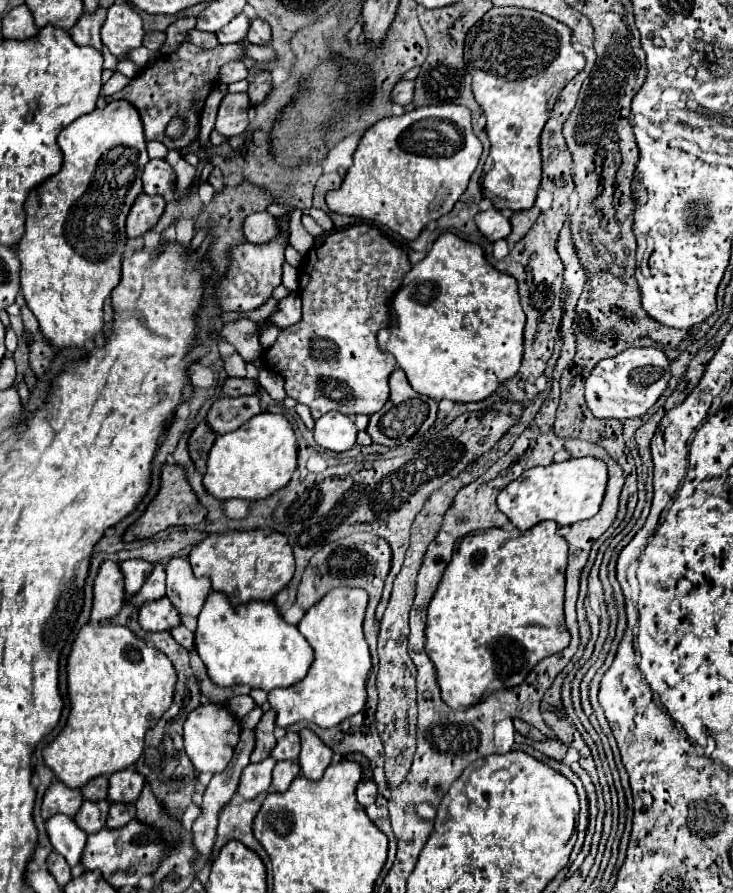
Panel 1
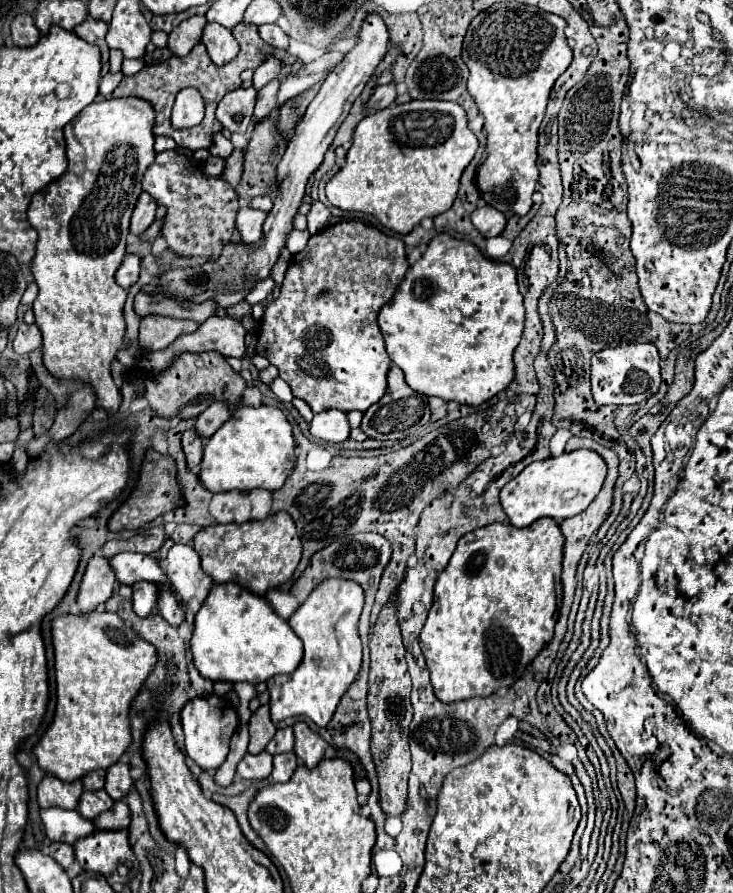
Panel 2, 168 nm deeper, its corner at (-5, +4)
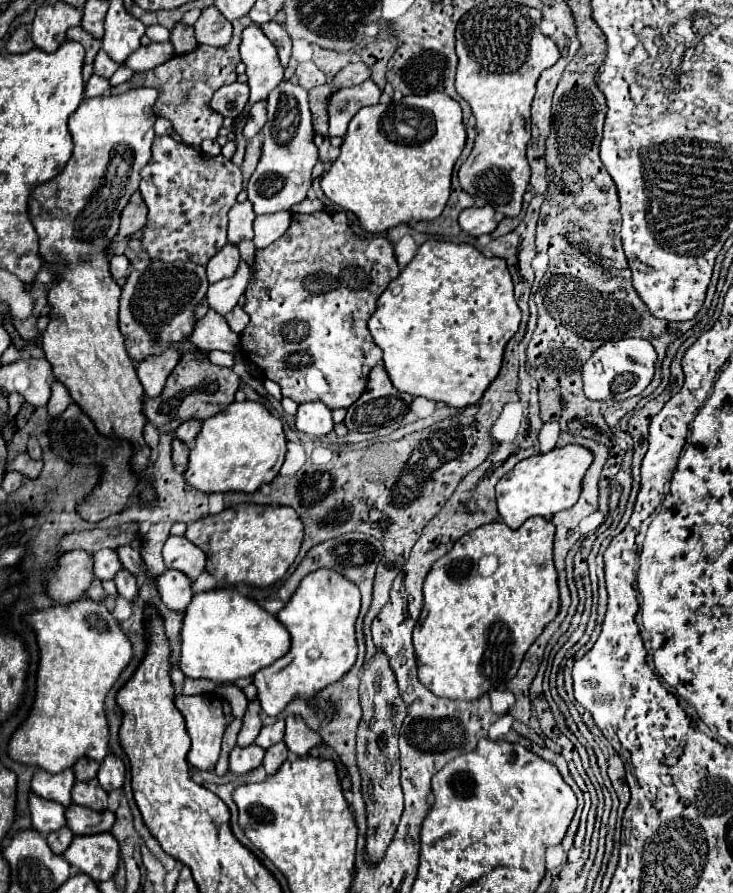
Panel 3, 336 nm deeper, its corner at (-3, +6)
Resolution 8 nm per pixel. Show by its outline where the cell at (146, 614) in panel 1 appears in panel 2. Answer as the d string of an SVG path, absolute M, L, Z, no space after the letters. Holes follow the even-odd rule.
M139 581L133 589L133 611L139 617L149 617L157 613L157 603L159 603L159 589L157 585L149 585L147 581Z

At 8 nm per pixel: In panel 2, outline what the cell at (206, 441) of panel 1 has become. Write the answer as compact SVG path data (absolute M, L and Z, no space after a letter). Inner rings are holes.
M189 429L183 433L183 451L187 457L187 465L191 471L199 471L199 463L203 457L203 441L199 437L199 433L195 433L195 429Z

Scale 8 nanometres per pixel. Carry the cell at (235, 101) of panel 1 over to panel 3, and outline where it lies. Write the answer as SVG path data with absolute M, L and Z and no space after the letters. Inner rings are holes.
M235 81L235 83L223 85L221 89L215 91L215 95L211 99L211 107L215 111L219 111L221 115L235 119L243 111L247 99L249 99L249 85Z

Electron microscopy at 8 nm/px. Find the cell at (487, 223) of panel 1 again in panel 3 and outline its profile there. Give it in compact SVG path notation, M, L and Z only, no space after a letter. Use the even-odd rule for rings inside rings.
M469 207L469 209L463 209L461 215L459 215L459 227L465 233L473 235L473 237L479 237L483 233L491 233L497 227L495 211L491 207Z

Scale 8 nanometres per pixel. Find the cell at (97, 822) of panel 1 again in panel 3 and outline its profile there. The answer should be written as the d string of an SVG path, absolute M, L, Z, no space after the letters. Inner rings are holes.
M97 779L77 781L73 791L71 791L71 799L73 799L73 803L89 807L93 811L105 811L107 809L107 793L99 787Z

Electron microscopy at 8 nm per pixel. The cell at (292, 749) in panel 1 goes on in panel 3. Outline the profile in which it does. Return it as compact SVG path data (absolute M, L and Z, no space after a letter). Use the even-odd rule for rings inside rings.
M279 719L279 721L275 721L273 725L263 725L263 729L261 729L261 733L257 735L255 743L257 743L259 747L267 749L267 747L283 741L283 735L285 735L285 721Z

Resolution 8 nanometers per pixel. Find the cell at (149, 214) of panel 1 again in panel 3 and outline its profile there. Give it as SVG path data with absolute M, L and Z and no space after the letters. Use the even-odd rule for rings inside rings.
M135 191L127 203L127 207L121 211L121 227L119 227L119 235L121 237L129 237L137 231L143 229L147 219L147 207L143 203L143 197L139 191Z

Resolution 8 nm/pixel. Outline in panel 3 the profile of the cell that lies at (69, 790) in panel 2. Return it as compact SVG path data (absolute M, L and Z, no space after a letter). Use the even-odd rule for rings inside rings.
M39 769L33 779L31 779L31 789L45 799L57 801L63 807L67 807L71 803L71 787L75 783L75 775L71 769L65 769L61 773L49 773Z

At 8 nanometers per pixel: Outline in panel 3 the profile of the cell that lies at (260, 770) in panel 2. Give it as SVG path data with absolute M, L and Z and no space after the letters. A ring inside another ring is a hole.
M249 745L249 747L235 747L229 755L229 771L235 775L249 773L257 769L263 761L265 751L259 745Z

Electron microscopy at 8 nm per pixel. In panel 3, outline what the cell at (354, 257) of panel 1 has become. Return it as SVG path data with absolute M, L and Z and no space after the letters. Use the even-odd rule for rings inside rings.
M295 213L291 217L291 225L289 229L271 245L257 249L255 251L255 259L253 259L253 283L247 285L245 289L245 313L249 315L249 325L241 331L239 335L239 349L241 355L259 367L259 371L263 373L265 379L275 381L281 387L283 397L293 399L295 403L307 403L307 401L323 401L329 409L337 409L337 407L349 407L351 403L355 403L355 399L359 399L359 395L363 393L363 389L367 387L367 375L369 371L381 361L381 351L379 347L375 347L375 341L371 339L371 333L367 331L367 319L373 315L375 311L375 303L379 299L379 295L383 293L383 289L387 289L387 285L399 275L399 265L393 253L393 245L387 237L377 235L377 237L357 237L351 233L349 225L347 225L347 215L345 213Z

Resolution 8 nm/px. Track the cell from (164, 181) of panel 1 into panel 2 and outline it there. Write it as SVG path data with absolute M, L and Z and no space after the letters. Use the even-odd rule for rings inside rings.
M179 149L157 153L153 165L145 171L143 191L147 191L159 205L167 207L161 235L175 253L183 257L217 257L223 245L229 243L239 211L237 193L221 177L207 179L201 171L201 163L191 155L185 155Z

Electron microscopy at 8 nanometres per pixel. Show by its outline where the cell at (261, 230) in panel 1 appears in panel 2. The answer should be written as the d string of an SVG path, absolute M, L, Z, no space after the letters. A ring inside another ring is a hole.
M239 209L237 213L237 229L241 233L241 239L245 243L255 243L255 239L259 239L259 229L263 229L263 221L265 221L267 213L259 211L259 209Z

